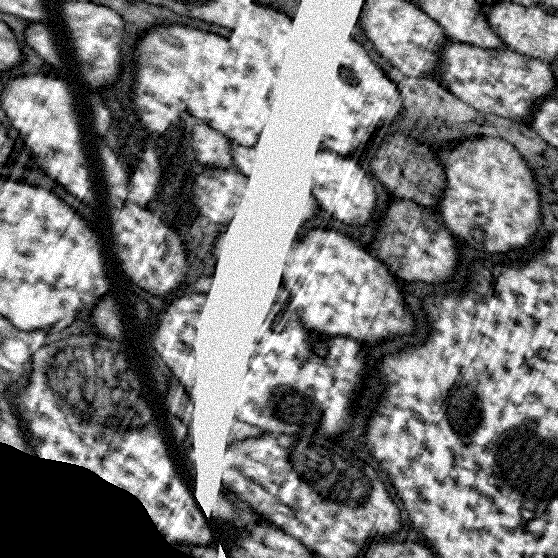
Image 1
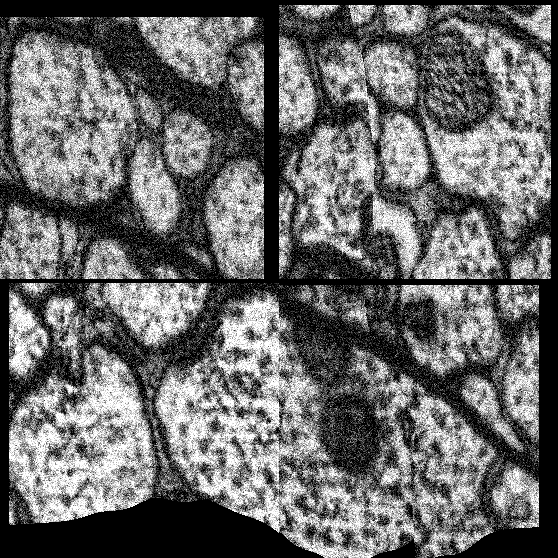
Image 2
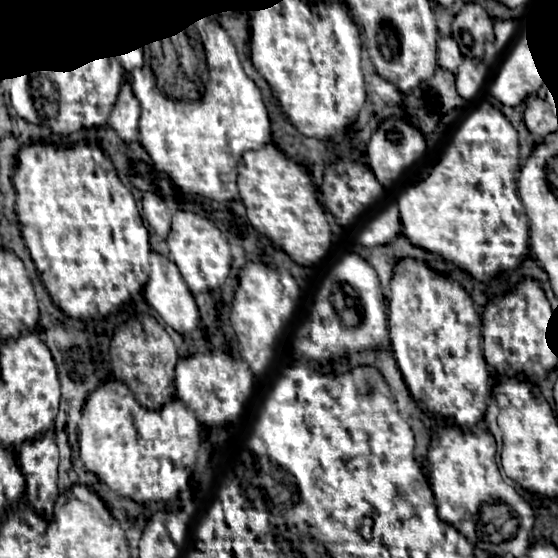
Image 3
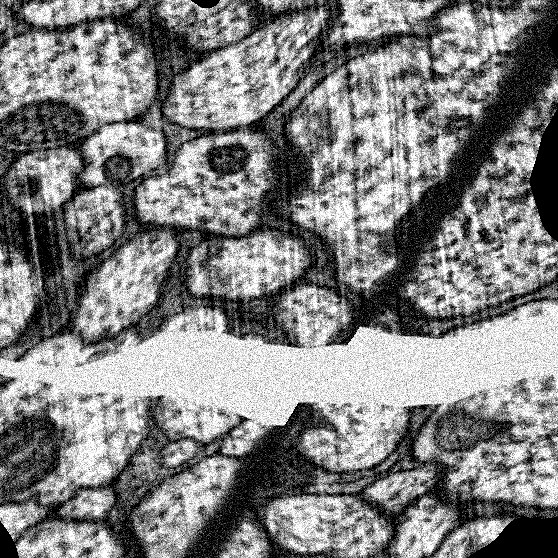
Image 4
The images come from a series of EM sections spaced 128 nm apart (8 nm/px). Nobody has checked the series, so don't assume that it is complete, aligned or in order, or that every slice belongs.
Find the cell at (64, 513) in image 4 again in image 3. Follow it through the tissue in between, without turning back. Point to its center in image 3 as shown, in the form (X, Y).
(123, 117)

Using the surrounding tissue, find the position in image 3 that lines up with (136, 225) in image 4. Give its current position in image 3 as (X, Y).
(334, 218)

